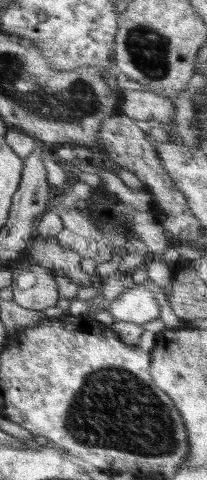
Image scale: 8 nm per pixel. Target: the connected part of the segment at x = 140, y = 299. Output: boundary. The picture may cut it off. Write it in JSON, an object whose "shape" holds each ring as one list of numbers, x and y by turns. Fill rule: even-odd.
{"shape":[[144,285,124,291,106,310,118,321,141,325,160,315,158,302]]}

